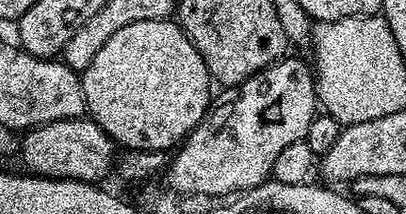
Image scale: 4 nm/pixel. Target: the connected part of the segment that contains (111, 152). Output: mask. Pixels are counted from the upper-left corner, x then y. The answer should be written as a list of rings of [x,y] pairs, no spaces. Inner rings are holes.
[[[91,117],[54,121],[25,130],[23,135],[24,140],[18,143],[23,170],[46,179],[80,179],[84,183],[99,184],[108,171],[110,175],[118,159],[117,144]]]

